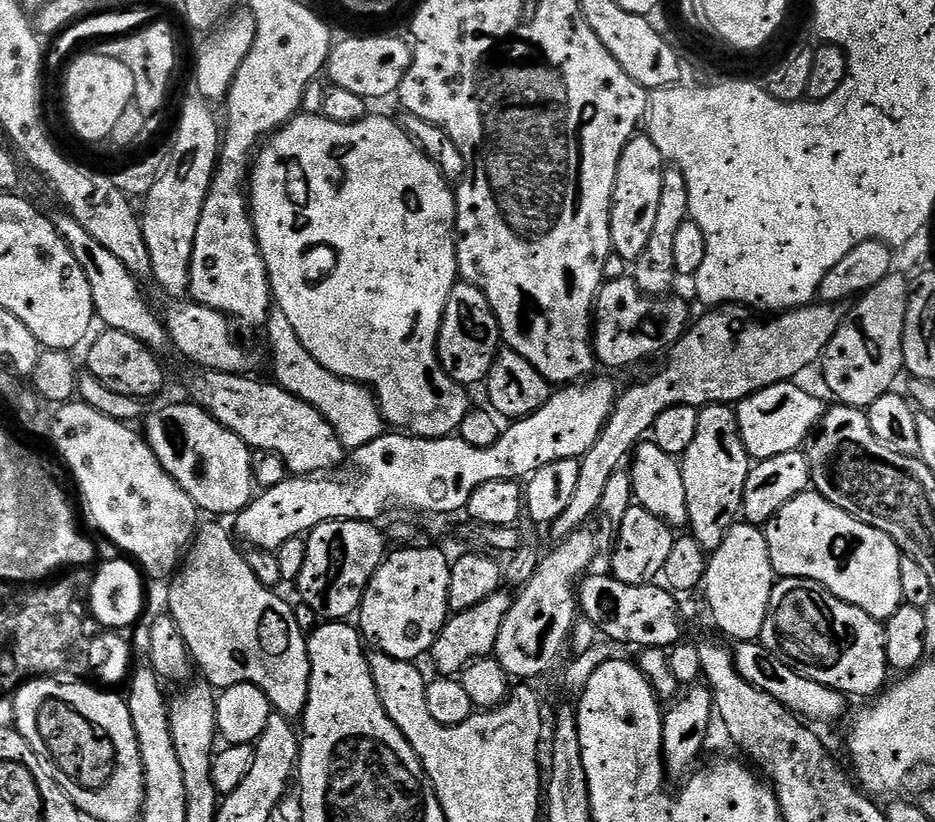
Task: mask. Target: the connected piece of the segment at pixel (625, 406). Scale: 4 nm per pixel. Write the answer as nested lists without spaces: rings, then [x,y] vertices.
[[[823,302],[803,304],[801,308],[790,308],[771,317],[772,321],[767,324],[760,320],[757,324],[744,324],[740,328],[739,304],[722,304],[713,307],[700,321],[693,323],[685,332],[677,344],[672,345],[667,353],[668,361],[664,368],[657,370],[653,376],[632,384],[628,389],[621,391],[616,398],[616,404],[612,407],[612,413],[604,428],[600,432],[594,446],[585,456],[581,457],[577,489],[574,490],[570,503],[562,514],[549,525],[553,541],[559,542],[579,531],[591,515],[599,511],[603,491],[610,480],[610,474],[621,471],[620,464],[631,457],[637,444],[641,443],[651,433],[654,422],[658,422],[658,414],[662,410],[670,410],[670,406],[690,406],[697,410],[704,408],[707,404],[730,404],[737,405],[756,392],[769,388],[775,384],[792,382],[797,379],[799,372],[804,372],[812,363],[819,361],[824,355],[826,346],[830,346],[830,338],[838,334],[838,326],[846,315],[843,307]]]

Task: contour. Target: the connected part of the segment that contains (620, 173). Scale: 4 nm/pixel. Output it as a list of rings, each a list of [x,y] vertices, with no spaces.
[[[637,134],[628,141],[618,162],[616,181],[612,191],[612,217],[610,218],[610,238],[612,251],[618,253],[625,262],[635,262],[650,242],[662,195],[662,178],[666,171],[666,161],[658,146],[654,146],[647,134]]]

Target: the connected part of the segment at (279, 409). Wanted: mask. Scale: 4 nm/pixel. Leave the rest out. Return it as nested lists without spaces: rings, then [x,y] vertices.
[[[192,370],[188,376],[189,397],[194,398],[195,403],[204,407],[207,412],[212,413],[220,424],[226,424],[230,431],[236,432],[242,442],[246,442],[255,451],[273,452],[282,458],[282,462],[287,466],[289,473],[297,476],[311,476],[313,474],[328,474],[339,469],[346,460],[346,449],[338,438],[338,434],[330,426],[314,406],[302,402],[294,394],[290,394],[286,389],[281,388],[275,382],[263,384],[260,380],[251,380],[253,377],[248,374],[238,372],[209,372],[207,370]]]

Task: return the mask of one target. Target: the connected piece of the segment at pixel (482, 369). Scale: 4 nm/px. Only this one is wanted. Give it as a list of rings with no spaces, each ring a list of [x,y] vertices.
[[[458,282],[446,298],[446,306],[440,323],[440,333],[436,343],[440,369],[459,384],[465,386],[471,386],[471,384],[483,385],[490,374],[490,366],[494,366],[496,353],[500,351],[501,347],[502,337],[498,326],[498,318],[494,314],[494,310],[490,310],[490,302],[486,298],[486,294],[482,294],[482,290],[478,290],[478,286]]]

